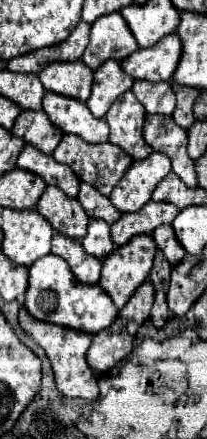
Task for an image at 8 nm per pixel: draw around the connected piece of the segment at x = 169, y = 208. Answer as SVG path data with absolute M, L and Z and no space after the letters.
M146 203L142 211L122 213L122 217L112 225L112 241L122 247L136 235L152 235L160 225L172 223L178 215L178 209L172 203Z

